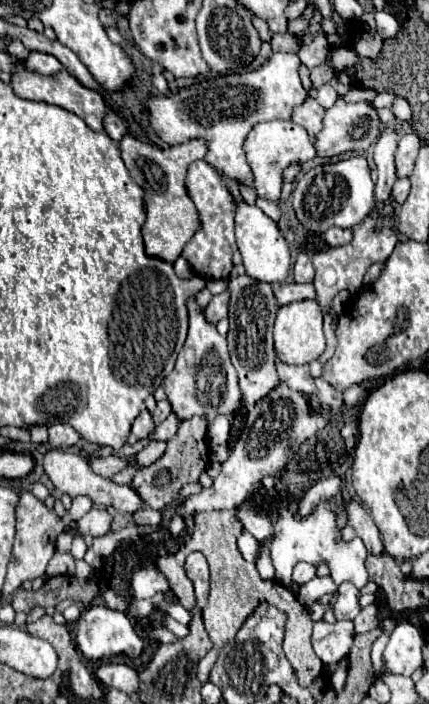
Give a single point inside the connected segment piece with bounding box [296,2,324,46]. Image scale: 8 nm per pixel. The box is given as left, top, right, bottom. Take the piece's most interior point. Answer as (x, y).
(314, 29)

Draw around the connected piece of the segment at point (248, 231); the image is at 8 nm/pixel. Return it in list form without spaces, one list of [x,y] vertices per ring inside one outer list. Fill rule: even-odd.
[[[236,202],[236,242],[238,242],[238,250],[244,258],[244,268],[246,274],[258,282],[268,282],[268,284],[276,284],[276,282],[284,282],[290,274],[290,264],[292,264],[292,256],[290,256],[290,248],[284,240],[284,236],[280,234],[276,222],[272,222],[258,206],[248,206],[246,202]]]

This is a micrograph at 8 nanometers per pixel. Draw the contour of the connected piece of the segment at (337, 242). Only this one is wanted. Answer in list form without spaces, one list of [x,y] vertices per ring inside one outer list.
[[[330,228],[326,232],[326,242],[328,242],[328,246],[344,246],[352,240],[352,236],[354,234],[348,228]]]

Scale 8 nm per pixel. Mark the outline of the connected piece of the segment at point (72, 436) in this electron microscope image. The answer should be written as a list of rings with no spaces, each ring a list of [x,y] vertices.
[[[50,424],[48,426],[48,434],[50,434],[50,444],[52,448],[70,448],[80,440],[80,434],[68,426],[68,424]]]

